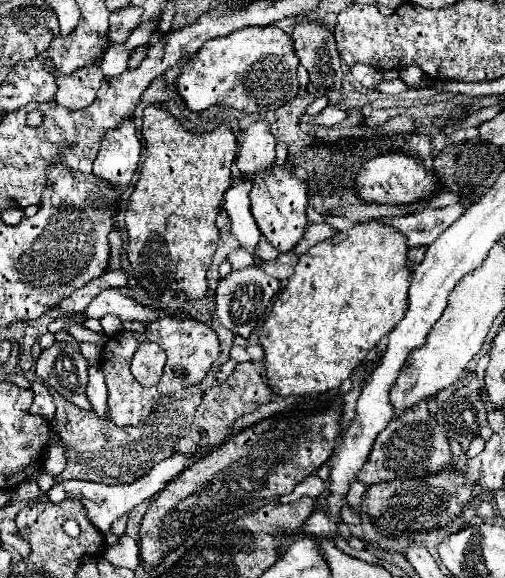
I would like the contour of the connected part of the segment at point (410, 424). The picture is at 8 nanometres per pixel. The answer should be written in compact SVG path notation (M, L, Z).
M427 401L417 407L417 411L409 411L409 415L401 415L377 435L375 445L369 453L369 459L357 473L357 479L365 485L381 483L385 479L395 477L417 477L427 473L437 473L441 467L453 465L453 457L449 451L449 441L443 435L443 429L437 425L437 421L427 411Z

